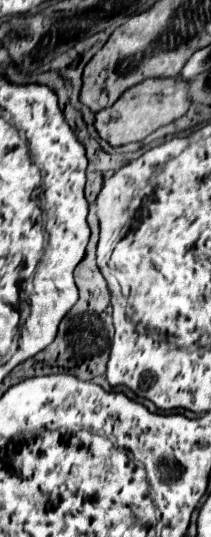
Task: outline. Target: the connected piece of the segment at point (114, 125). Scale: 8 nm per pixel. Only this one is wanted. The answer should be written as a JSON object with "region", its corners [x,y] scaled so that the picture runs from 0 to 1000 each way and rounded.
{"region":[[[777,145],[777,149],[682,149],[626,164],[607,164],[550,194],[455,209],[445,238],[521,272],[588,272],[616,264],[673,264],[730,242],[844,223],[900,201],[891,190],[891,153],[844,145]]]}

